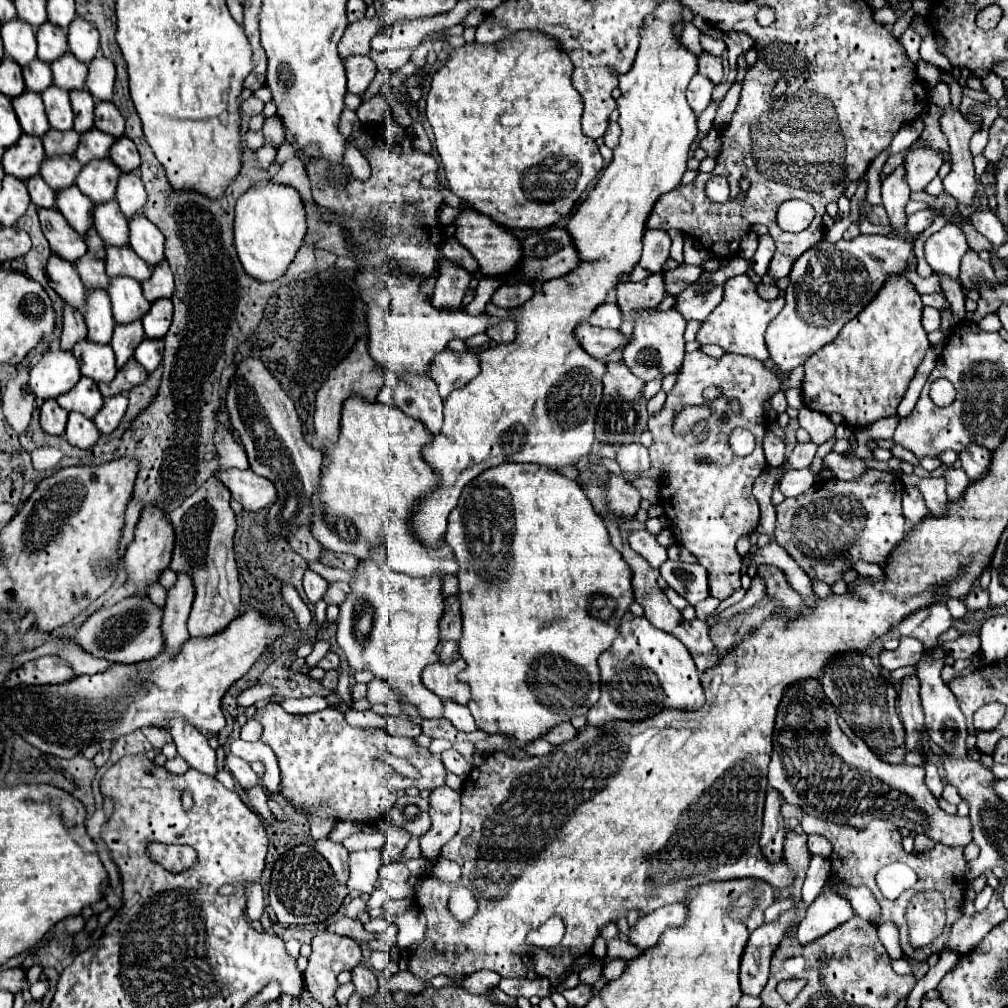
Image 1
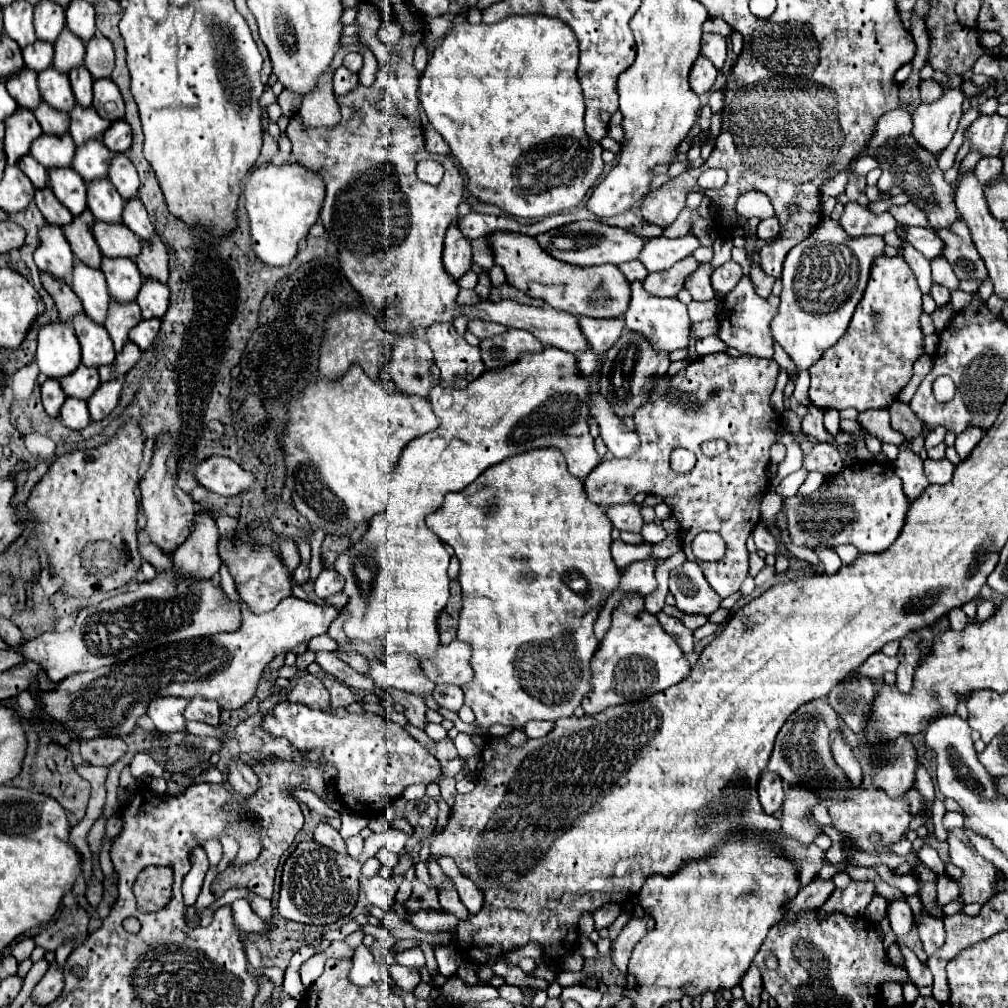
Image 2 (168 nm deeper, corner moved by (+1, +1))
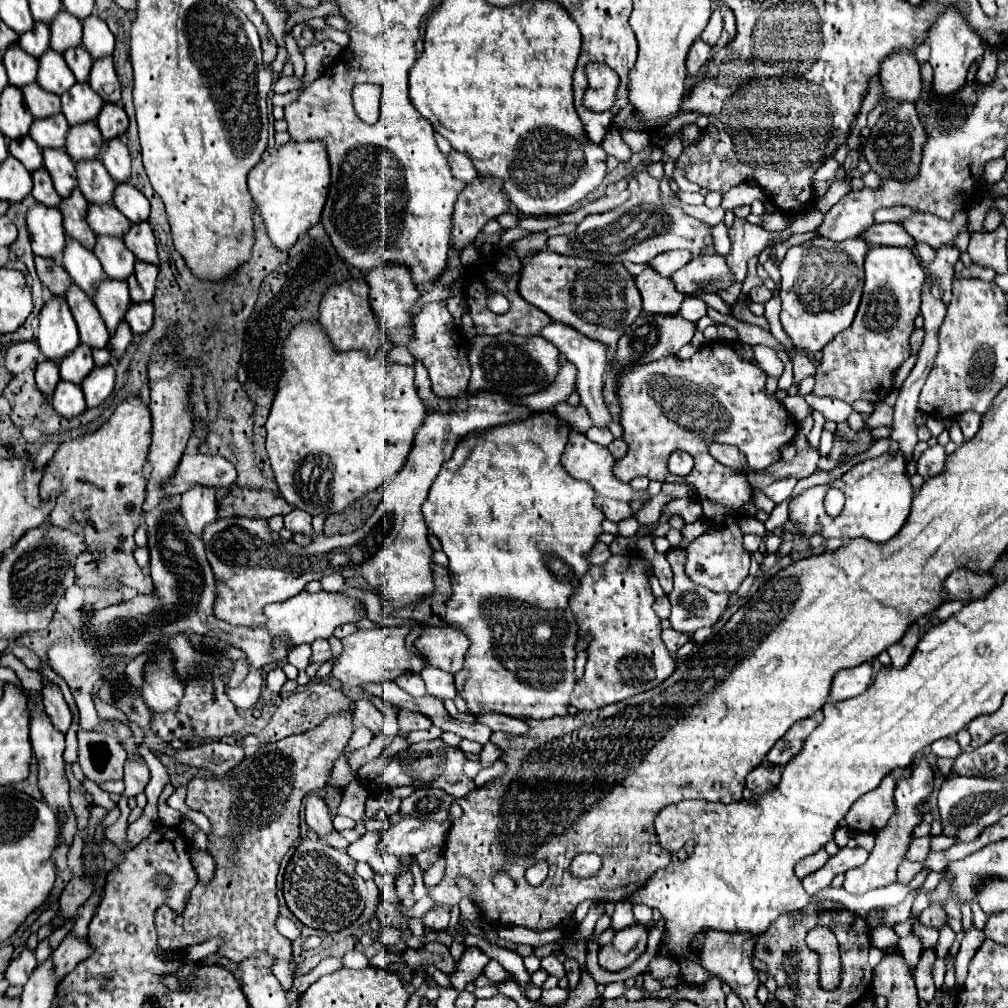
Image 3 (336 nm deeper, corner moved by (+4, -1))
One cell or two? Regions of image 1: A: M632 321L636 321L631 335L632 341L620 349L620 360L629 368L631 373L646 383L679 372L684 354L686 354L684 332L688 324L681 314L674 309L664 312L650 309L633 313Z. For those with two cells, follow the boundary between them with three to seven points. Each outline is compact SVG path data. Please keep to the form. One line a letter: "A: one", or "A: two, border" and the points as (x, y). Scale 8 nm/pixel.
A: one

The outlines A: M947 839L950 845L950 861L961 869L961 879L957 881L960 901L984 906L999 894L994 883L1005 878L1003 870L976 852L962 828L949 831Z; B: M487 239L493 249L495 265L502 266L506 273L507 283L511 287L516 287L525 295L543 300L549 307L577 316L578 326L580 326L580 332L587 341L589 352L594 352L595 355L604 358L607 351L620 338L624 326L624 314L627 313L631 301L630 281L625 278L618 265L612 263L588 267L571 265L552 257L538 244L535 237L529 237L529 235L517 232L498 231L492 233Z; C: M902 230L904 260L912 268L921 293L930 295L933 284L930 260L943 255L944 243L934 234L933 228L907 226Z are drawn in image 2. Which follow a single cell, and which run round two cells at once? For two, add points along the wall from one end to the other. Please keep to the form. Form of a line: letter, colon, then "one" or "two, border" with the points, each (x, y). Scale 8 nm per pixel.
A: one
B: two, border (577, 316), (582, 315), (603, 319), (622, 318)
C: two, border (903, 242), (907, 241), (929, 260)

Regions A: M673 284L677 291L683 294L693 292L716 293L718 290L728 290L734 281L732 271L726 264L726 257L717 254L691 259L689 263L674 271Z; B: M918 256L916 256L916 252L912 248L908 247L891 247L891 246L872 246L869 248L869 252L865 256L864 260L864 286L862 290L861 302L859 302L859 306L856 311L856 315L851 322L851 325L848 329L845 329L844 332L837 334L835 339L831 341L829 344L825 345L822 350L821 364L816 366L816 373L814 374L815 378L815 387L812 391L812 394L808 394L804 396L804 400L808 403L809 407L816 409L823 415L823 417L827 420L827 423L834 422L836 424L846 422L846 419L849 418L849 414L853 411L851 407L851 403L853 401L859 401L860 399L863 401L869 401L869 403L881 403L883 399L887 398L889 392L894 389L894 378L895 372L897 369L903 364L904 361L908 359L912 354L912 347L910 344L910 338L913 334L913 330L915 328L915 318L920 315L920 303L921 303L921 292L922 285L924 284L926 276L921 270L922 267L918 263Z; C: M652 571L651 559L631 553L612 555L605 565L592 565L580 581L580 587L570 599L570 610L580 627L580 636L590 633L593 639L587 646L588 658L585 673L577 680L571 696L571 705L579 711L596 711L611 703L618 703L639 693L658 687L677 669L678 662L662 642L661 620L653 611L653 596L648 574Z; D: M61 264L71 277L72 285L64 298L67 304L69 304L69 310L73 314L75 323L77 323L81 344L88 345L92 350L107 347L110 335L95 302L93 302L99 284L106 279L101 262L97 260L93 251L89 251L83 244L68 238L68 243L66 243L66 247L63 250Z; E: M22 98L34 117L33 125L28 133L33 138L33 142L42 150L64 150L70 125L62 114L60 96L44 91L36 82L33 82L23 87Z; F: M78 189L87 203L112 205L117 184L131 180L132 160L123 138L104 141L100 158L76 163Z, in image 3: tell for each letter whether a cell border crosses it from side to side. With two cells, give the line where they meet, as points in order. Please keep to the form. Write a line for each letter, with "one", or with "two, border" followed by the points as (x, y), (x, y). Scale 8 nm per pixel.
A: one
B: two, border (811, 394), (840, 398), (850, 405)
C: one
D: two, border (72, 284), (75, 284), (92, 301)
E: two, border (61, 113), (47, 117), (34, 120)
F: two, border (100, 158), (104, 169), (118, 183)

